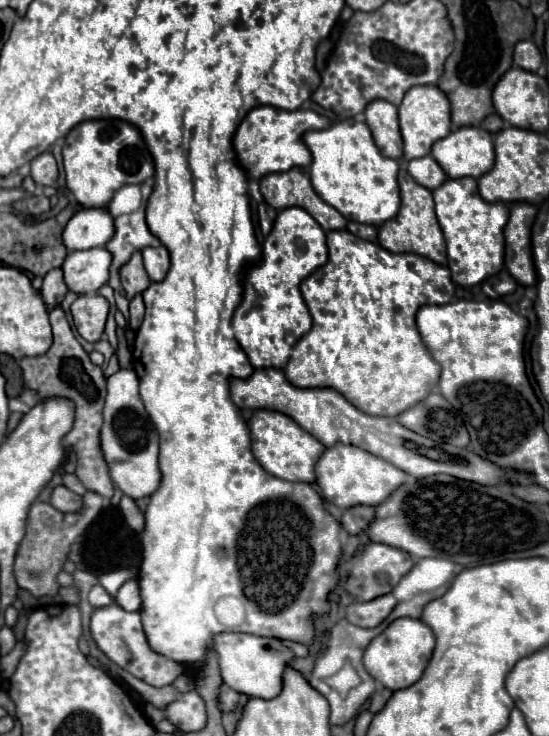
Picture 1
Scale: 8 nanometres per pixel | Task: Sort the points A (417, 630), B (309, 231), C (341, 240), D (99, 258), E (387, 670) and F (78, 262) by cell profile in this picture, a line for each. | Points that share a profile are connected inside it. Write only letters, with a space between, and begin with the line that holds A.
A E
B
C
D F

